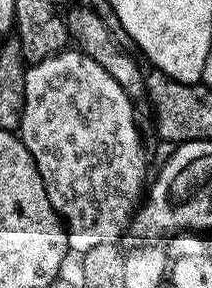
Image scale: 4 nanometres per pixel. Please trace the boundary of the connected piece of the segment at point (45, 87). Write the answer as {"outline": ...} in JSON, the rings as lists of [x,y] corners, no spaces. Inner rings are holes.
{"outline":[[[66,48],[26,69],[19,137],[35,160],[55,212],[64,219],[69,248],[74,255],[82,256],[99,244],[120,243],[139,209],[147,178],[145,182],[145,154],[141,151],[141,134],[133,119],[133,106],[134,99],[111,80],[109,73],[76,48]]]}

